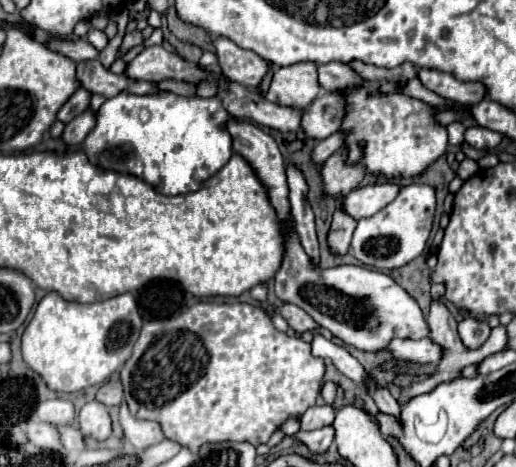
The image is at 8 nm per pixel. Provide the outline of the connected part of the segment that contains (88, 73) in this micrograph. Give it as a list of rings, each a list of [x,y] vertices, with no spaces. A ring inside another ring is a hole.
[[[86,60],[78,62],[76,68],[76,78],[80,84],[90,90],[92,94],[102,94],[106,98],[116,96],[118,92],[134,92],[134,94],[150,94],[150,92],[160,92],[156,88],[156,82],[146,82],[146,80],[126,80],[122,74],[114,74],[106,70],[100,60]]]

